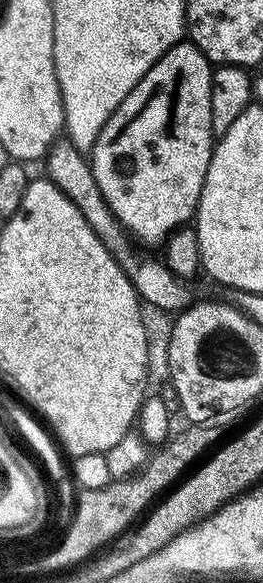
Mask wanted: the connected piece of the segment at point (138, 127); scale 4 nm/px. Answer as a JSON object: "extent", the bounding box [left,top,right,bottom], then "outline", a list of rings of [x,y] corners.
{"extent":[88,39,215,246],"outline":[[[183,39],[138,80],[124,103],[112,111],[88,160],[104,203],[127,233],[143,246],[161,246],[175,229],[183,228],[189,222],[186,220],[197,214],[215,144],[212,66],[193,41]]]}

